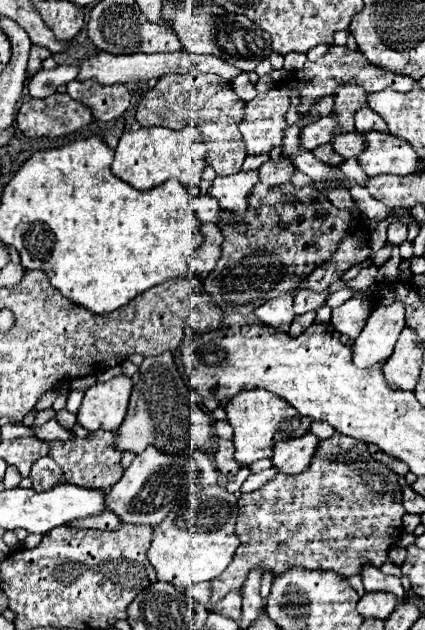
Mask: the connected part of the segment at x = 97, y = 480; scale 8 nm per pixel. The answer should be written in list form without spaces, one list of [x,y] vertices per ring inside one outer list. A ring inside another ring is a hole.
[[[106,430],[94,432],[92,438],[74,436],[68,442],[58,442],[58,440],[50,442],[48,456],[40,458],[30,470],[30,480],[34,484],[34,490],[42,492],[42,490],[54,488],[56,484],[76,484],[82,488],[106,492],[108,488],[112,488],[112,484],[116,484],[116,480],[124,472],[124,468],[120,466],[122,452],[114,448],[114,442],[116,442],[116,434]]]

